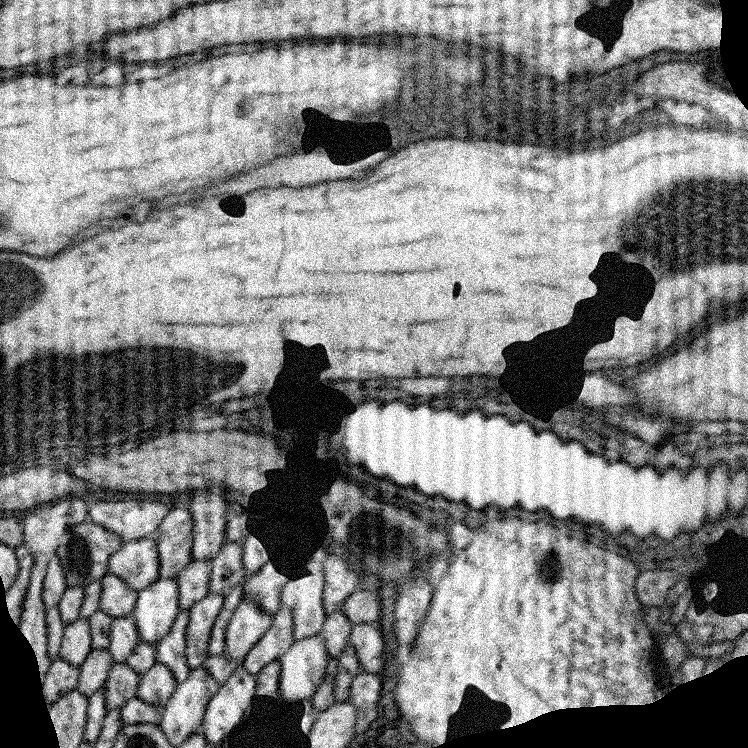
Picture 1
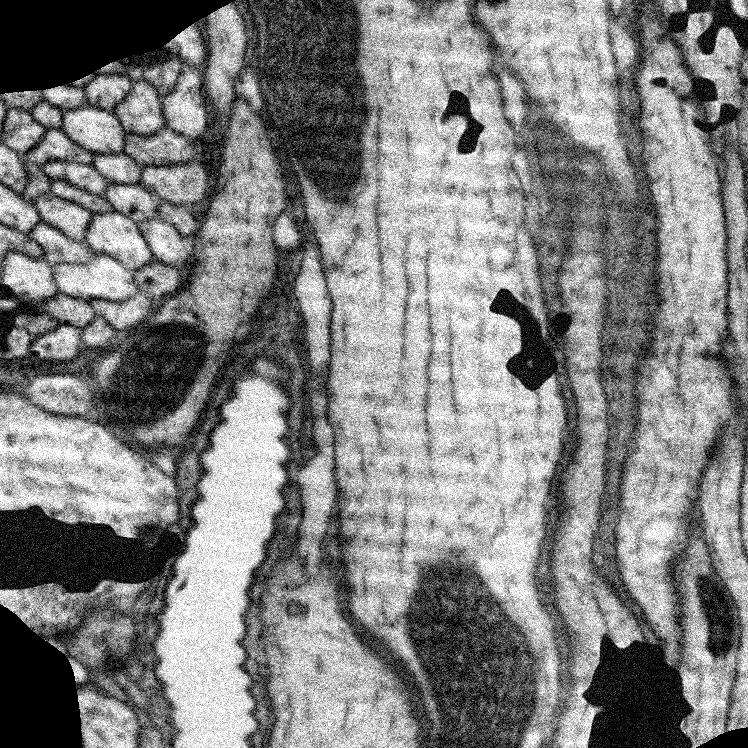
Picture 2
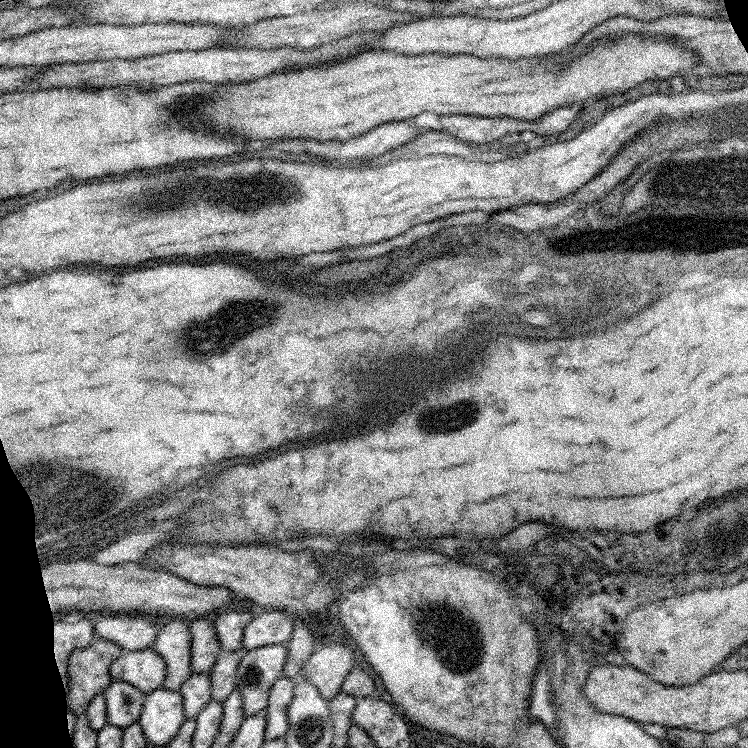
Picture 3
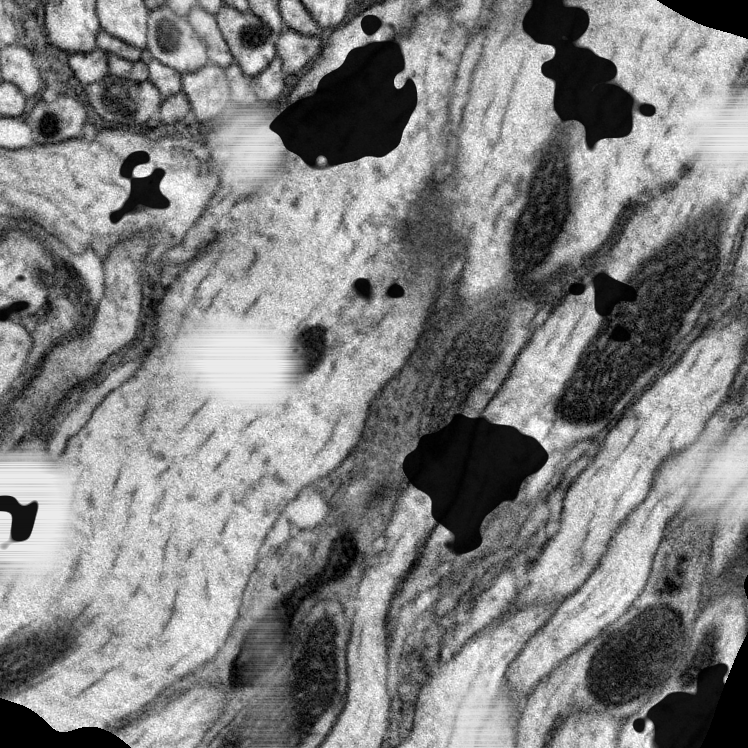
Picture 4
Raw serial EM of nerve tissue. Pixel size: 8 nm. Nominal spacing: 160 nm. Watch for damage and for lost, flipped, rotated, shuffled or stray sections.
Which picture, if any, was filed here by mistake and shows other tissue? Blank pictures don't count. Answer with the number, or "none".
none

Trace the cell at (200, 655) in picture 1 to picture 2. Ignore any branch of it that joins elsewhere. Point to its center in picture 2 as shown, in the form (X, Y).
(85, 176)

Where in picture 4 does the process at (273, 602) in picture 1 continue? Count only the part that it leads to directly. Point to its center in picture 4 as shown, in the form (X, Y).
(252, 41)

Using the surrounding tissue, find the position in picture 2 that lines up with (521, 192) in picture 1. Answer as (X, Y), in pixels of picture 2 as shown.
(511, 510)

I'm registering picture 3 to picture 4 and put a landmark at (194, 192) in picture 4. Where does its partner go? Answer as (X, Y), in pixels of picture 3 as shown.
(397, 612)

